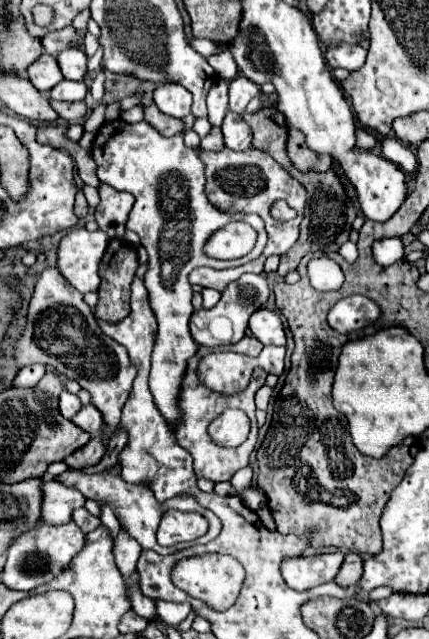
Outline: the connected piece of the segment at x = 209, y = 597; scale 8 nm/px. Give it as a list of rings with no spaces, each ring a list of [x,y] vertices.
[[[210,553],[210,555],[202,555],[202,557],[182,559],[182,563],[178,563],[178,567],[174,567],[172,579],[174,579],[174,585],[180,587],[182,591],[186,591],[188,595],[194,595],[196,599],[206,601],[216,611],[224,611],[234,605],[234,601],[240,593],[240,587],[244,581],[244,569],[238,561],[234,561],[228,555]]]

